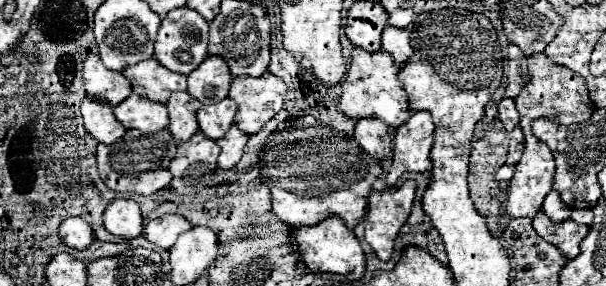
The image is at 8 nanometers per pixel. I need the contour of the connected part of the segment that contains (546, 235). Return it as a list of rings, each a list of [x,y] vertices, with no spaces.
[[[539,211],[533,217],[533,229],[547,241],[563,249],[563,255],[567,259],[573,259],[579,255],[579,243],[587,235],[587,225],[579,225],[573,219],[567,221],[551,221],[543,211]]]

